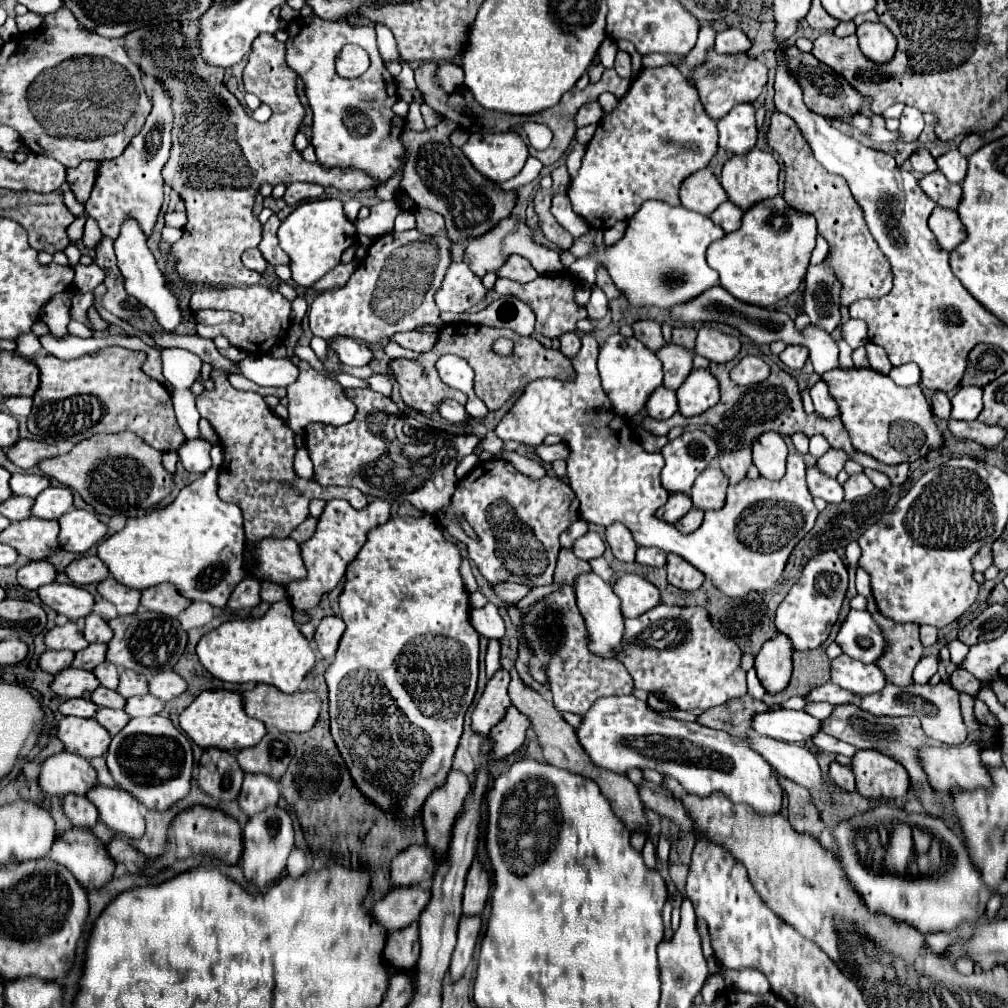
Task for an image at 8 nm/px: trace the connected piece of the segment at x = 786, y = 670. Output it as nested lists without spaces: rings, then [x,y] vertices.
[[[777,634],[773,640],[767,640],[761,652],[755,656],[755,670],[763,688],[771,694],[781,692],[791,678],[793,670],[793,646],[787,636]]]

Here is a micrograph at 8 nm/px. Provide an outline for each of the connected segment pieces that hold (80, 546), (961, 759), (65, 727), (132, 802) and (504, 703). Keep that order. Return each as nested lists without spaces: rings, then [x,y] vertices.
[[[69,510],[59,520],[61,532],[59,532],[59,548],[75,554],[85,554],[93,544],[103,540],[107,534],[107,526],[87,510]]]
[[[969,744],[969,746],[925,746],[925,748],[917,748],[917,756],[921,760],[921,766],[927,774],[927,780],[931,784],[931,788],[939,794],[949,794],[951,786],[959,786],[959,788],[977,788],[977,786],[991,786],[991,776],[987,772],[987,768],[983,766],[981,758],[979,758],[979,750],[977,744]]]
[[[67,716],[57,724],[57,738],[67,752],[83,756],[85,760],[103,756],[109,748],[111,734],[97,724],[95,718]]]
[[[95,786],[85,794],[97,808],[101,822],[115,834],[137,840],[145,832],[143,806],[121,788]]]
[[[501,668],[487,682],[487,688],[485,688],[481,700],[471,714],[471,730],[475,734],[487,736],[489,730],[505,718],[505,712],[511,706],[507,686],[509,686],[509,672]]]

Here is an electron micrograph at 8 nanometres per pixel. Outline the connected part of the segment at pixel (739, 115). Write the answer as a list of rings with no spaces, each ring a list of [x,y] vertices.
[[[737,104],[727,116],[717,122],[719,146],[733,154],[747,154],[757,140],[753,104]]]

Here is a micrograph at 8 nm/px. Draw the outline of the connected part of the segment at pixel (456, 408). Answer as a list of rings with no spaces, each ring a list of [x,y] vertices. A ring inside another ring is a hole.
[[[445,400],[445,402],[441,402],[439,414],[441,414],[445,420],[453,422],[453,424],[463,424],[463,422],[469,422],[469,420],[471,420],[471,416],[465,412],[465,408],[463,408],[461,404],[457,404],[455,400]]]

